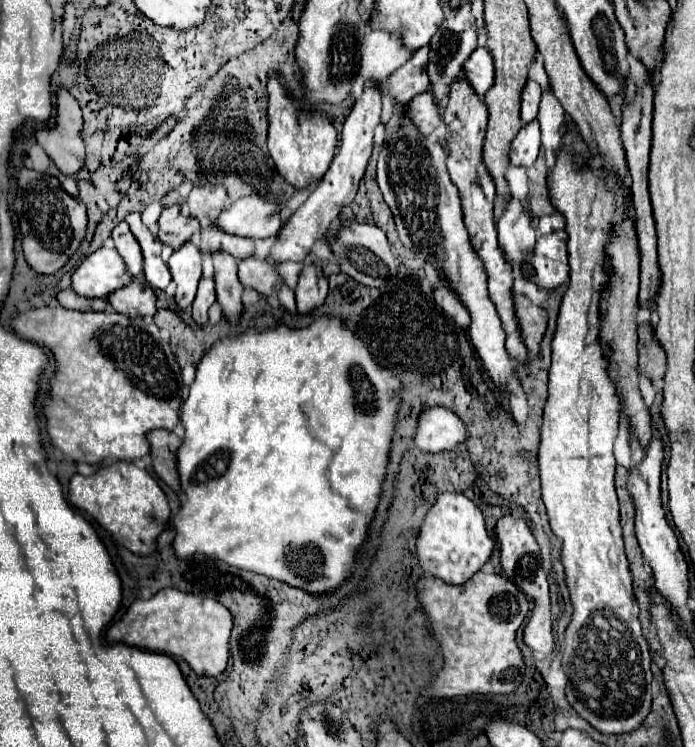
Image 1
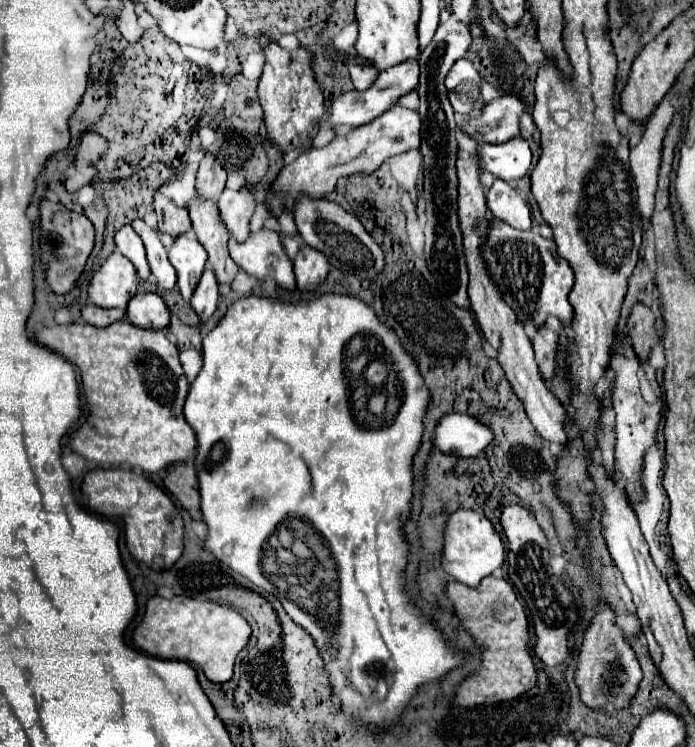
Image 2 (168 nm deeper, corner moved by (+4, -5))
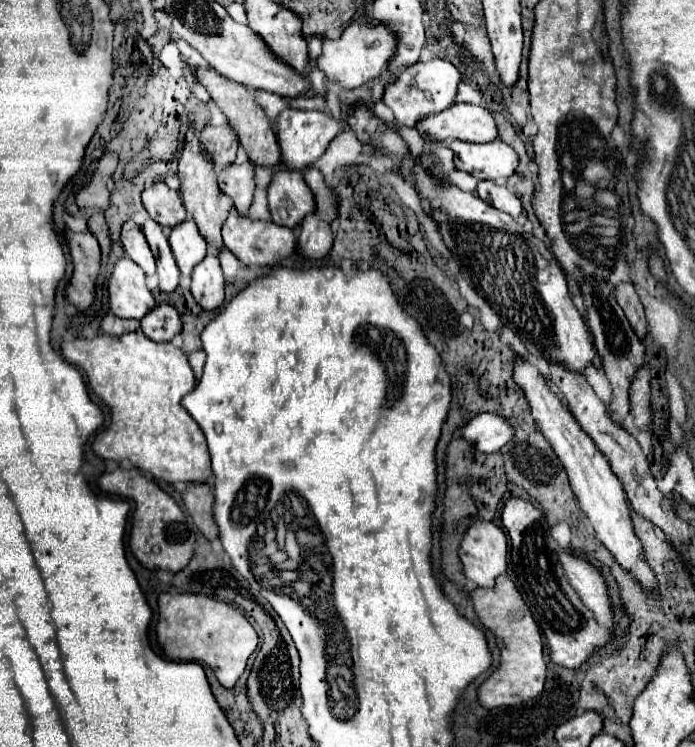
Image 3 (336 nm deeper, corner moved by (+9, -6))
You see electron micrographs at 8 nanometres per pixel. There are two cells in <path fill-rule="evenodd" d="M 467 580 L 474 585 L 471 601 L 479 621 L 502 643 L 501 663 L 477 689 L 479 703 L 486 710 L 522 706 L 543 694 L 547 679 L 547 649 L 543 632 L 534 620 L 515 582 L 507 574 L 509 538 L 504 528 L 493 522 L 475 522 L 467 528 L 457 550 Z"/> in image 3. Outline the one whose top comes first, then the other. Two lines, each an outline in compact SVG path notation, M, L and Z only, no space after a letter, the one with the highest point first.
M481 521L475 522L467 528L459 550L457 550L460 562L463 565L463 571L467 580L474 587L493 588L497 577L507 573L509 563L509 538L504 528L500 528L493 522Z
M505 573L496 578L495 587L474 587L473 590L474 593L470 591L470 596L476 616L502 643L500 666L494 667L493 672L477 689L479 703L489 711L522 706L539 698L547 679L547 649L541 627L534 620L531 609L526 605L515 582Z

